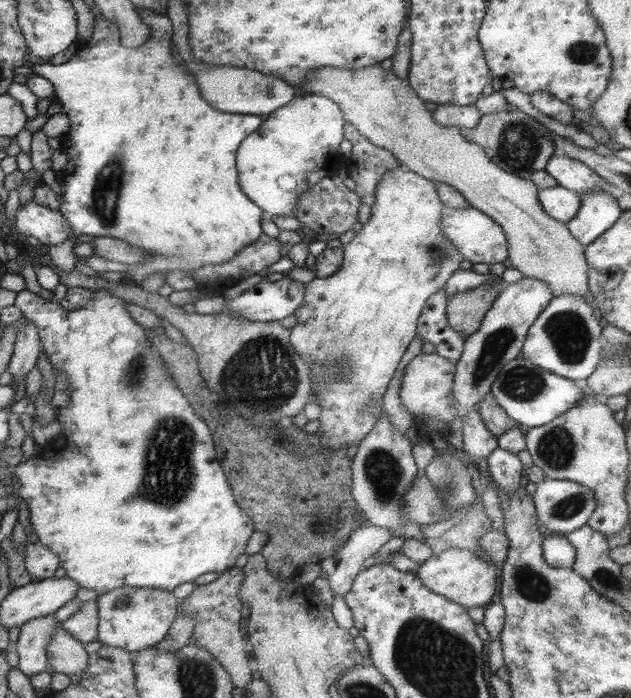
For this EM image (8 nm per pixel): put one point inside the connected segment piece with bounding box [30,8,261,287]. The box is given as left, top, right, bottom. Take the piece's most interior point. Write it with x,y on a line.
149,163

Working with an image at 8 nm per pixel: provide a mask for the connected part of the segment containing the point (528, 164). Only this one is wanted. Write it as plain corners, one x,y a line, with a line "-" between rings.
505,106
489,114
482,114
477,126
473,129
458,127
458,131
468,140
485,150
491,161
514,176
530,179
536,171
546,168
549,156
553,154
553,141
547,139
547,128
536,121
533,116
511,106

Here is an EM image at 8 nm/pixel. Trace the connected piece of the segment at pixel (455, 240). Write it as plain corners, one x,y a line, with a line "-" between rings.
469,206
463,209
445,209
439,224
441,224
443,236
447,240
451,240
451,244
455,244
455,248
471,264
477,264
477,262
483,262
483,264
503,262
509,254
506,234
503,232
502,226
491,220
486,213
479,212
479,209

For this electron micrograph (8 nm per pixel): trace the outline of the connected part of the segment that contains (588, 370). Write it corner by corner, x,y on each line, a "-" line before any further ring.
563,294
553,297
527,329
521,352
538,368
567,380
585,384
600,361
599,317
592,304
582,297

